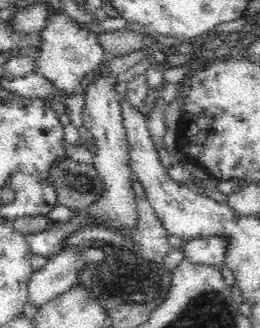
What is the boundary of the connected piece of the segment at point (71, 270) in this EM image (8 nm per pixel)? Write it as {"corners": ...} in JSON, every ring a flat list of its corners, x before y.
{"corners":[[88,244,77,249,62,250,48,261,44,269,36,271,28,283,28,301,37,308,74,287,86,264,102,264,105,251]]}

